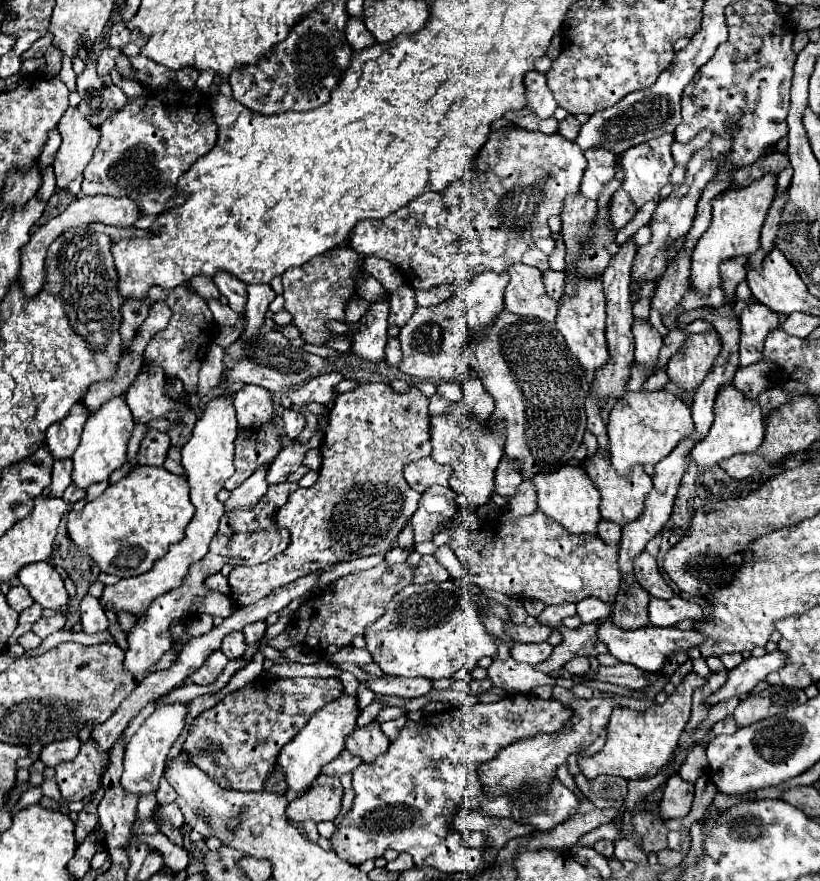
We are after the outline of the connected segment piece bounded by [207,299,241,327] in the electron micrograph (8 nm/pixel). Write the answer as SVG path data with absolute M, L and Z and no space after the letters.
M217 299L207 301L207 305L213 309L213 317L221 327L235 327L241 321L241 317L235 311L231 311L227 305L221 305Z

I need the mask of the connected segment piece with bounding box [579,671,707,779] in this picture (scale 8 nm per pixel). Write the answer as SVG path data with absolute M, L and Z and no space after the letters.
M691 671L675 687L675 691L667 697L667 701L663 705L653 705L645 711L617 707L610 715L605 747L599 753L595 753L593 757L585 757L579 761L581 773L587 775L587 779L595 779L597 775L619 775L625 779L643 779L643 777L657 775L661 769L667 767L667 763L673 757L673 751L683 733L683 727L691 715L693 691L697 687L703 687L705 683L707 683L705 677Z

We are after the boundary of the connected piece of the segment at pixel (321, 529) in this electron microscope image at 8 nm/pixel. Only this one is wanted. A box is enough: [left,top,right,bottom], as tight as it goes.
[227,383,431,607]

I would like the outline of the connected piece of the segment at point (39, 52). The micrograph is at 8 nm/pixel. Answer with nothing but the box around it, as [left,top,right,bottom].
[25,33,51,57]

